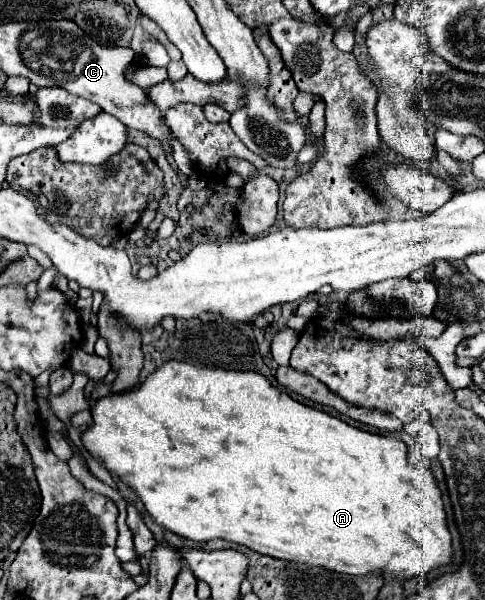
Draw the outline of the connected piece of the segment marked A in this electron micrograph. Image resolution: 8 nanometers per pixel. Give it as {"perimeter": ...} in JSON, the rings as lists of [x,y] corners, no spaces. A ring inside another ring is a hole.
{"perimeter":[[[169,360],[153,374],[149,374],[135,392],[123,392],[123,396],[103,396],[93,402],[91,408],[93,424],[89,424],[81,432],[83,450],[97,462],[101,462],[111,474],[117,474],[123,484],[127,484],[135,496],[143,502],[147,514],[161,528],[175,532],[193,542],[207,542],[213,538],[223,538],[229,542],[243,544],[259,554],[291,560],[295,564],[311,564],[323,566],[333,572],[363,576],[367,572],[383,572],[389,578],[413,578],[423,576],[439,566],[445,566],[451,560],[451,534],[445,524],[445,510],[441,492],[431,470],[425,468],[409,468],[407,450],[401,440],[395,436],[381,436],[349,426],[347,422],[329,416],[321,410],[309,408],[279,388],[275,388],[263,374],[259,372],[237,372],[223,368],[201,368],[193,364],[185,364],[179,360]]]}

